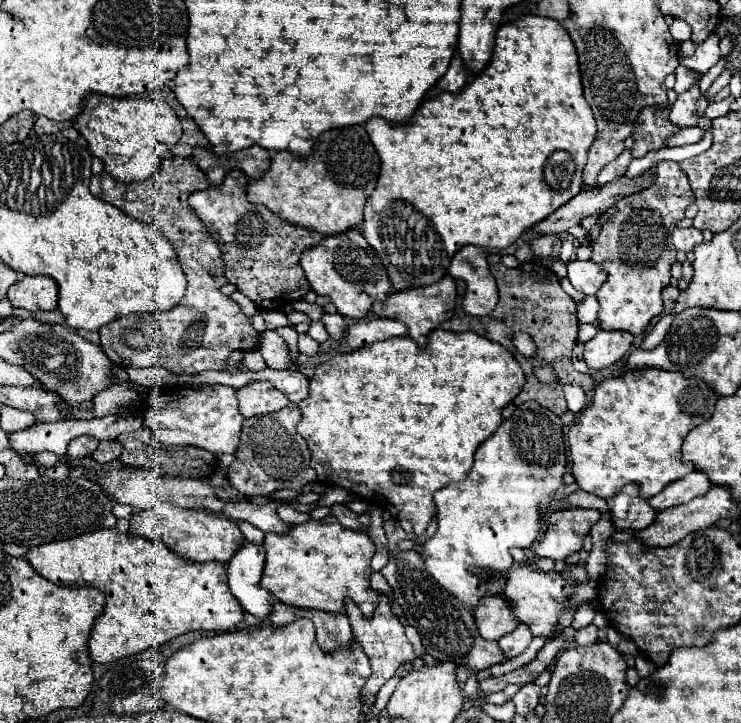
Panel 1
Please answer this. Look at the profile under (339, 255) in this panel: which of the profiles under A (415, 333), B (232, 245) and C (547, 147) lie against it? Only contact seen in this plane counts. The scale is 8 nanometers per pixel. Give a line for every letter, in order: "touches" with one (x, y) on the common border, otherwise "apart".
A: touches (378, 299)
B: touches (302, 266)
C: touches (378, 256)

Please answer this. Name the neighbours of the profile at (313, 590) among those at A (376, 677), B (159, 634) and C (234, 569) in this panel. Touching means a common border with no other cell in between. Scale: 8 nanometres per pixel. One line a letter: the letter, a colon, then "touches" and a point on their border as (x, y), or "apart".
A: touches (359, 608)
B: apart
C: touches (262, 573)

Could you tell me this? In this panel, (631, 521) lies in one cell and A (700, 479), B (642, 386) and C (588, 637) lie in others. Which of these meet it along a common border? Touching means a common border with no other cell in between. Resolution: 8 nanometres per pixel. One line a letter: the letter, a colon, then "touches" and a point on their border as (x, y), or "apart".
A: touches (651, 506)
B: touches (627, 484)
C: apart

